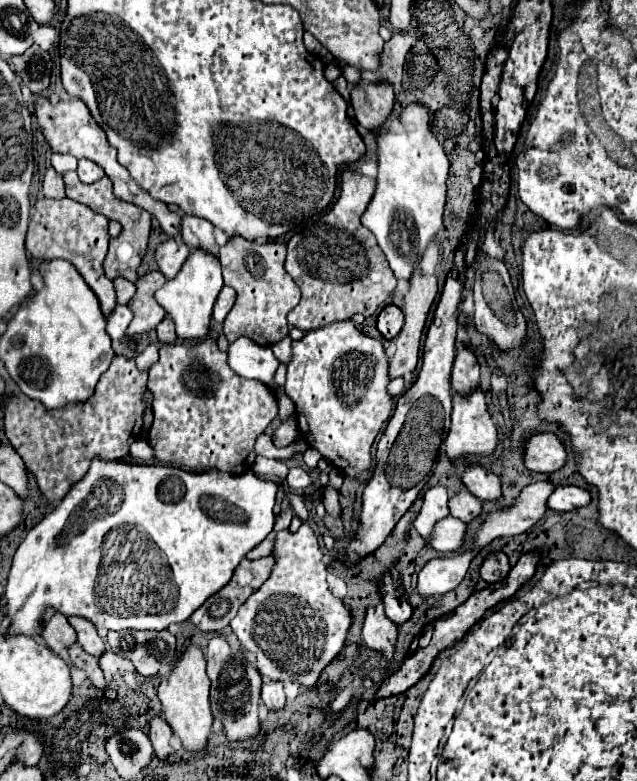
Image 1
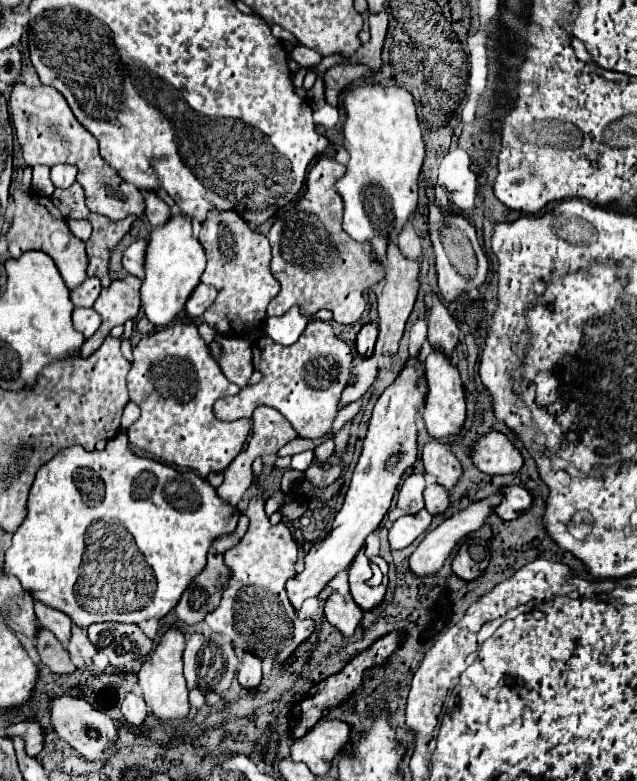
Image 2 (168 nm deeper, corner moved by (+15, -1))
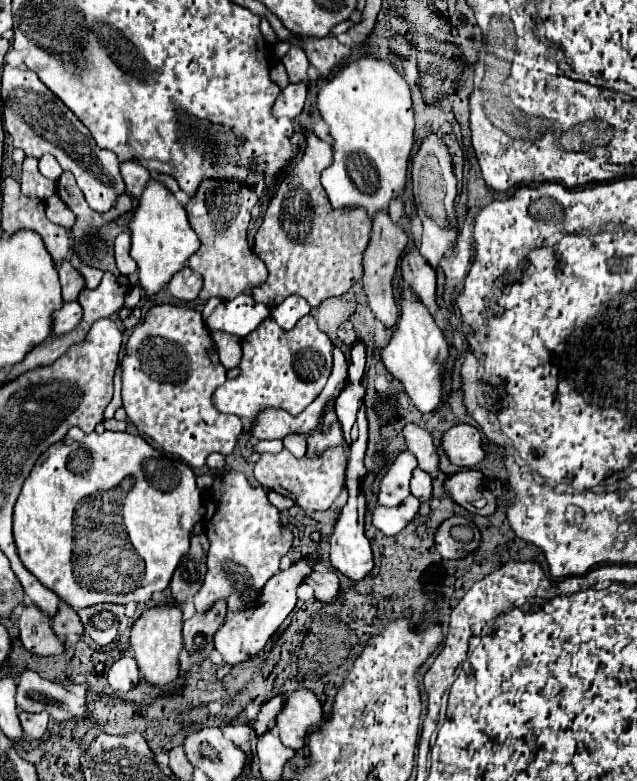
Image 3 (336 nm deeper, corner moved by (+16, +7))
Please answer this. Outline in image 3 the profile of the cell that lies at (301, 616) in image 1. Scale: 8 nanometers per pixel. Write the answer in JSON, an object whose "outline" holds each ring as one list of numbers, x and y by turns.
{"outline":[[224,469,216,473,212,487,202,491,202,503,206,509,204,529,210,547,206,553,208,569,204,585,194,597,196,611,208,611,218,599,226,599,230,611,248,609,292,547,292,531,280,523,278,509,268,503,266,491,252,487,240,471]]}

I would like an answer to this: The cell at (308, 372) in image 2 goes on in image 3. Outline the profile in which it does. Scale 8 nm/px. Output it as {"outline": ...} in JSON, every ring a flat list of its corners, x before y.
{"outline":[[304,315,294,329,284,331,268,317,248,339,242,339,240,375,226,381,216,389,214,405,222,413,244,417,250,423,256,421,264,407,284,409,290,415,300,415,322,391,332,369,332,341,322,333,312,315]]}

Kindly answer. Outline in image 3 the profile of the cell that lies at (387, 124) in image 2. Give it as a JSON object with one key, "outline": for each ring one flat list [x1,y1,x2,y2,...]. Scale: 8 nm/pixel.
{"outline":[[364,55,326,79,316,93,316,107,332,137,332,165,322,171,322,187,326,189,332,207,364,207,370,215,386,211,390,199,394,199,406,185,406,171,414,143,412,99,404,77,390,63]]}

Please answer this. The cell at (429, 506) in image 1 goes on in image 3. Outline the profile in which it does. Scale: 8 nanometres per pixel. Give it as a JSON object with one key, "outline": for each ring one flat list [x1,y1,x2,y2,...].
{"outline":[[410,451,398,453,388,465,384,475,380,477,380,489,378,489,378,503,394,507,402,503,404,497,410,495,410,477,412,471,418,467,416,457]]}

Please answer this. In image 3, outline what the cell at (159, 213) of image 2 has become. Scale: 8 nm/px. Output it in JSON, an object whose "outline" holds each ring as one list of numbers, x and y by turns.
{"outline":[[130,159,130,161,120,161,120,175,126,183,126,191,132,195,132,197,140,197,146,181,150,179,150,173,136,161,136,159]]}

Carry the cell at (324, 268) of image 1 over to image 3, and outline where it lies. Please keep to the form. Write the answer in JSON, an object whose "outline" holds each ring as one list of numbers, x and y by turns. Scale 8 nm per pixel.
{"outline":[[306,131,306,147,300,159,292,163,290,169,286,169,272,193,270,205,266,209,264,221,254,237,256,257,264,261,268,267,268,279,252,289,252,297,258,303,264,303,268,307,274,307,282,303,290,295,304,297,310,307,318,307,328,297,340,297,344,295,360,277,362,277,362,253,370,241,370,229,372,219,368,213,364,213,360,207,346,207,346,209,334,209,328,201,328,195,324,187,320,185,320,173,332,163,332,147,324,141,320,141,314,133]]}

